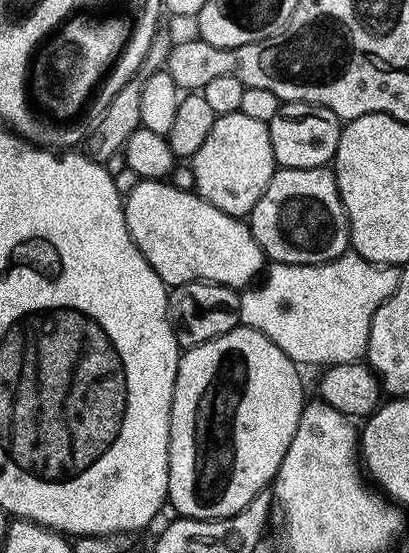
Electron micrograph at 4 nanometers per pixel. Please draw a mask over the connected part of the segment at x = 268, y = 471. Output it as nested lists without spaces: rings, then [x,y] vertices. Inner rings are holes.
[[[237,327],[230,332],[224,333],[221,337],[210,339],[201,345],[193,345],[185,348],[180,354],[180,366],[176,372],[176,382],[172,392],[172,406],[170,407],[170,423],[168,432],[173,438],[192,437],[189,445],[168,446],[168,495],[170,505],[177,509],[180,517],[193,517],[195,521],[217,521],[219,517],[233,517],[238,511],[242,511],[251,503],[254,498],[265,492],[271,486],[278,467],[290,447],[290,443],[296,434],[296,428],[300,422],[300,413],[304,410],[306,396],[304,397],[304,385],[300,382],[301,370],[296,362],[285,355],[285,353],[270,340],[262,331]]]

